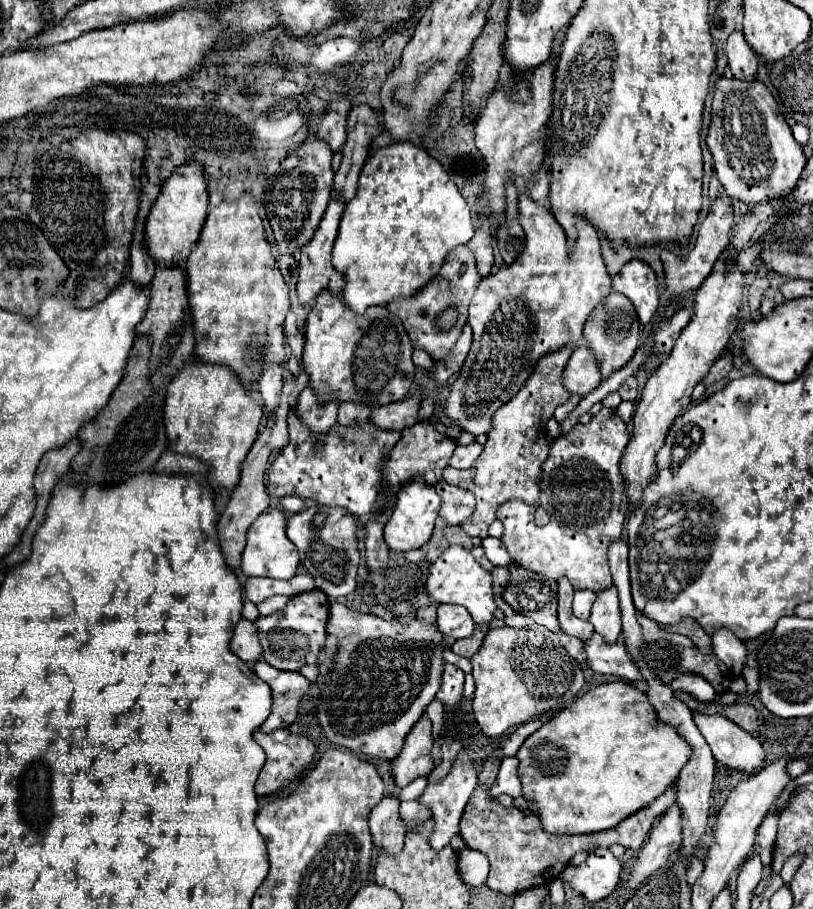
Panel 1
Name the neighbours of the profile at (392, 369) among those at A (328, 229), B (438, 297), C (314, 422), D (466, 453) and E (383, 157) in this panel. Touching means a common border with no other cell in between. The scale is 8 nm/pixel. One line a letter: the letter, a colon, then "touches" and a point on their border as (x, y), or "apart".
A: touches (327, 292)
B: touches (402, 326)
C: touches (316, 398)
D: apart
E: touches (357, 313)

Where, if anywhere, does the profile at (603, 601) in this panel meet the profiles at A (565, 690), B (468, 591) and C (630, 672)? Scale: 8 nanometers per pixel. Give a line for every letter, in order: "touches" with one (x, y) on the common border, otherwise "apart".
A: apart
B: apart
C: touches (605, 639)

